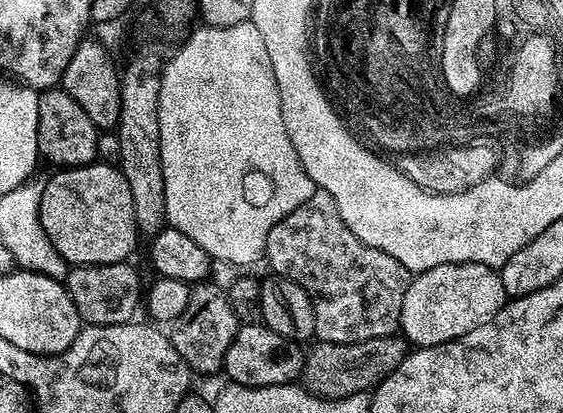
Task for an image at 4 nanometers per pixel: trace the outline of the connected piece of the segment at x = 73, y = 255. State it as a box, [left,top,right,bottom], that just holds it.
[39,161,137,266]

